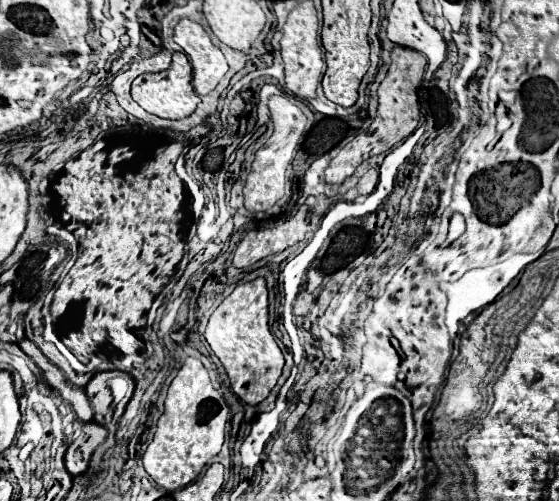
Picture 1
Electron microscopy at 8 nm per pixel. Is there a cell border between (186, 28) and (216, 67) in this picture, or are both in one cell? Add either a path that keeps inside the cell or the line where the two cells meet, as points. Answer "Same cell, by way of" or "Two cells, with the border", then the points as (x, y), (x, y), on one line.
Same cell, by way of (209, 67)

